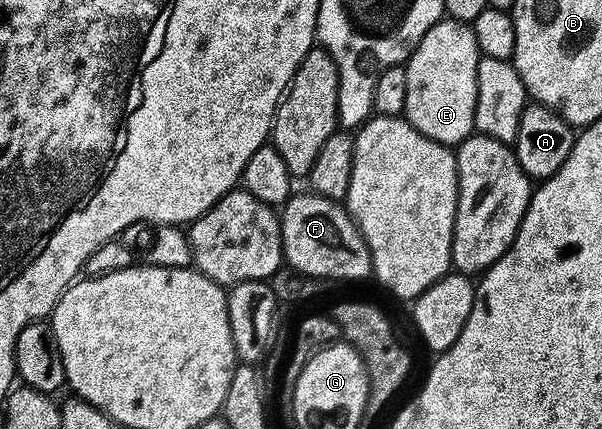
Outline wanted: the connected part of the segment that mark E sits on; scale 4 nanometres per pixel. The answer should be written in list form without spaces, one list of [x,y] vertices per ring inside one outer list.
[[[443,18],[430,27],[404,65],[408,78],[404,116],[416,131],[447,146],[469,138],[475,131],[479,59],[480,49],[469,23]]]

